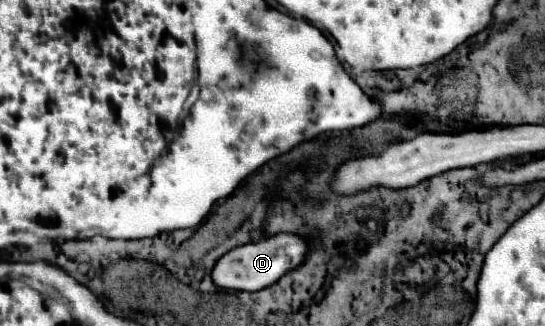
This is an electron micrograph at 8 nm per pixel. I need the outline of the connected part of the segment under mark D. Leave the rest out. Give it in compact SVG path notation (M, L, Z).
M277 234L271 238L261 238L259 242L237 246L229 250L225 256L221 256L211 270L211 280L215 286L223 290L247 290L247 292L263 290L275 284L283 274L299 266L299 262L303 262L305 252L307 252L307 242L299 240L299 236L293 234Z

